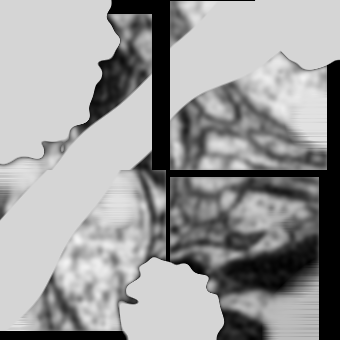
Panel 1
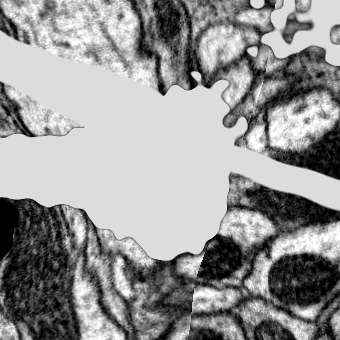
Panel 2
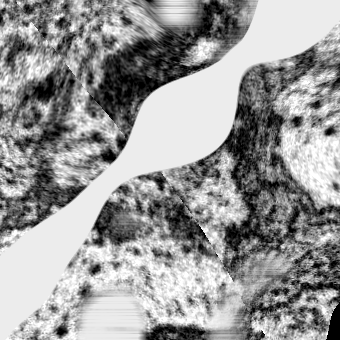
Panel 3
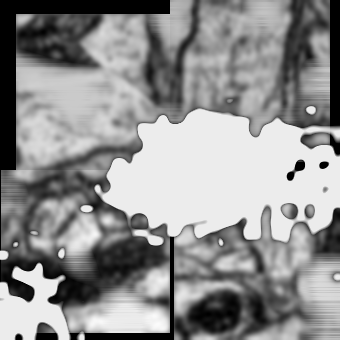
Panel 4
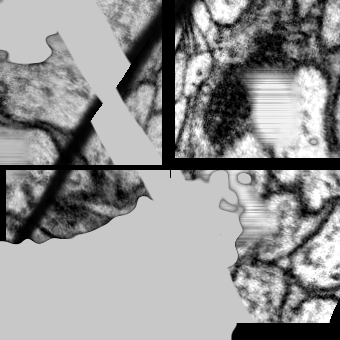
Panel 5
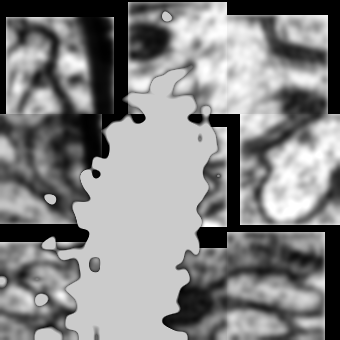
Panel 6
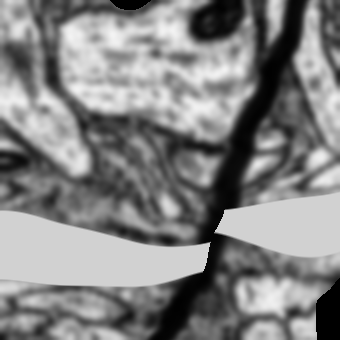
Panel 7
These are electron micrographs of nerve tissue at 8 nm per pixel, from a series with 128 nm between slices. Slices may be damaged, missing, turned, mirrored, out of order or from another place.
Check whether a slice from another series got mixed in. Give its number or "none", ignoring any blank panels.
3

